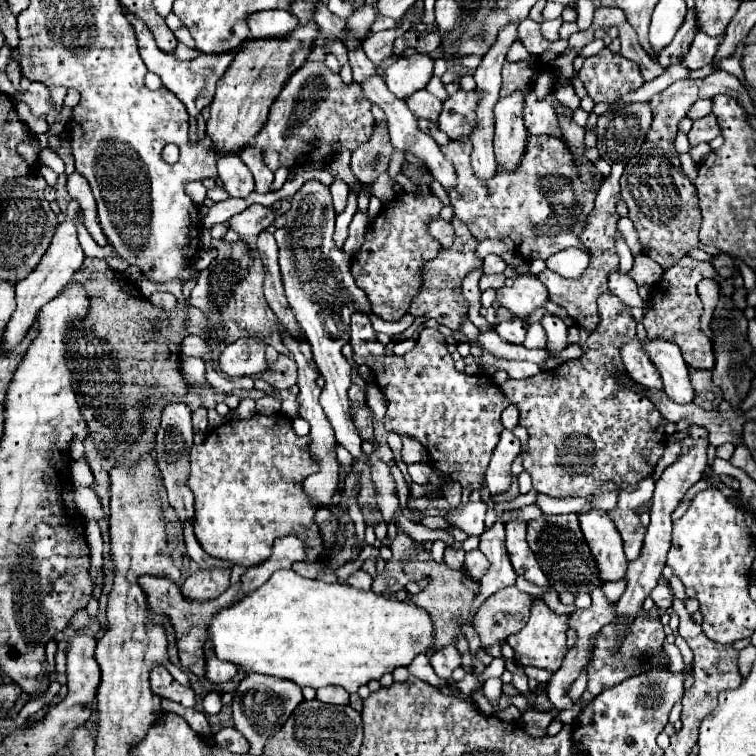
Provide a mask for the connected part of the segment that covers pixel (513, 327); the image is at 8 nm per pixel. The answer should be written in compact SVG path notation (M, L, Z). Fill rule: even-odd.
M513 319L513 321L505 321L505 323L499 323L495 327L495 331L507 339L509 343L515 343L515 345L521 345L523 339L525 339L525 333L527 333L527 323L521 321L521 319Z

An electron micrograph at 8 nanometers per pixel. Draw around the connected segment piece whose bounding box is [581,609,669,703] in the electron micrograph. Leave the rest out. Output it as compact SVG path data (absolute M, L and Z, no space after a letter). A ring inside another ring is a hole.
M639 609L639 619L635 619L635 623L631 623L631 631L627 631L627 635L623 637L623 643L619 643L619 651L611 651L611 647L615 647L615 625L609 623L607 627L603 627L597 635L597 649L593 651L591 663L587 667L587 689L583 693L583 703L591 703L597 695L601 695L607 687L615 687L619 685L623 679L629 679L631 675L641 675L643 671L649 671L651 667L669 667L669 657L663 651L663 643L665 643L665 631L661 625L661 615L659 609L651 609L651 611L643 611Z

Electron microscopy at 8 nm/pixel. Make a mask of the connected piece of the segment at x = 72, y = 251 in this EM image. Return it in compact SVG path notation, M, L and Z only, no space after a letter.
M71 201L67 205L67 219L57 227L57 231L53 235L53 241L51 241L45 257L41 259L39 267L27 279L17 283L17 309L11 315L11 321L7 323L7 329L5 329L5 345L9 349L21 343L21 339L25 337L29 327L35 323L35 315L39 313L39 307L43 307L43 303L49 303L71 281L73 273L81 267L85 255L83 255L83 249L79 245L77 229L75 229L77 213L79 213L79 203Z

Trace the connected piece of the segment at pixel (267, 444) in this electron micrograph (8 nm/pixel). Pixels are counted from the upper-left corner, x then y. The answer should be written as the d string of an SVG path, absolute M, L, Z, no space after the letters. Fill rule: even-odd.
M283 413L275 415L259 415L247 421L227 421L225 425L213 429L205 443L193 445L191 449L191 477L189 487L195 493L195 535L201 547L217 559L231 561L233 565L253 567L271 555L273 541L285 535L297 535L303 539L307 555L307 563L315 563L323 559L323 539L319 527L315 523L315 503L303 495L303 479L319 471L315 467L315 459L311 459L311 451L307 451L307 437L299 437L293 431L291 419Z

